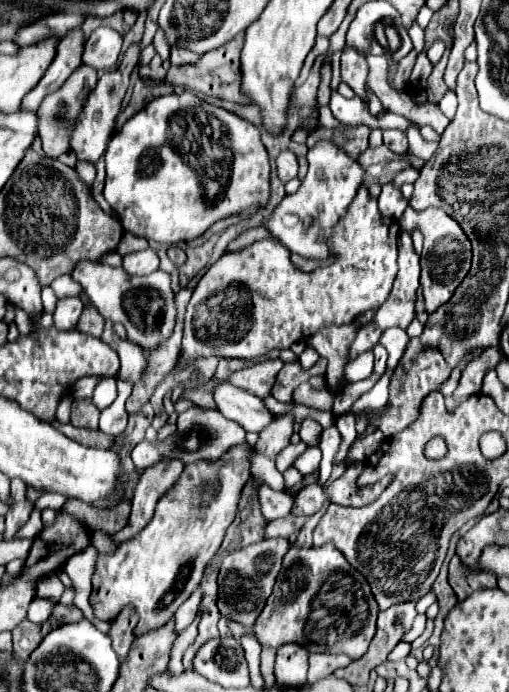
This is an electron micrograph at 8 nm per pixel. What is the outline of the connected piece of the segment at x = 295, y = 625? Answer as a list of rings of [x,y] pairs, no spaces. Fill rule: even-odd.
[[[322,544],[318,548],[290,548],[284,556],[282,570],[276,578],[274,592],[266,602],[266,608],[254,624],[256,638],[262,646],[278,648],[286,642],[296,642],[308,652],[326,652],[326,654],[348,654],[352,660],[364,656],[370,640],[376,632],[378,606],[370,592],[370,586],[362,574],[358,574],[344,558],[344,554],[332,544]]]

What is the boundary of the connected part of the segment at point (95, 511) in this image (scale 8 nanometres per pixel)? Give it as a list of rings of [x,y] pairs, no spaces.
[[[126,496],[112,508],[96,508],[74,498],[68,498],[68,502],[64,504],[64,508],[70,514],[74,514],[80,522],[84,522],[92,532],[98,532],[98,530],[116,532],[122,526],[126,526],[130,516],[130,506],[132,506],[132,496]]]

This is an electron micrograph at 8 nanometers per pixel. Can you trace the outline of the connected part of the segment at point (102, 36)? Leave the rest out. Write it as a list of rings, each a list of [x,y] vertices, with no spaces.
[[[100,26],[96,28],[88,42],[86,42],[86,50],[84,50],[84,64],[96,68],[96,70],[108,70],[112,68],[122,52],[122,34],[116,32],[114,28],[108,26]]]

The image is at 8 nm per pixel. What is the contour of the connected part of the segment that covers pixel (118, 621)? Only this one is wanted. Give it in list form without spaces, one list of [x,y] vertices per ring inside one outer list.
[[[126,606],[126,610],[122,610],[120,614],[116,614],[114,620],[110,620],[110,630],[108,630],[108,636],[112,640],[112,646],[114,646],[114,652],[118,654],[120,662],[126,660],[128,656],[128,650],[134,642],[134,626],[138,624],[138,614],[132,606]]]

